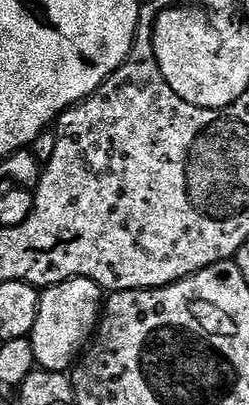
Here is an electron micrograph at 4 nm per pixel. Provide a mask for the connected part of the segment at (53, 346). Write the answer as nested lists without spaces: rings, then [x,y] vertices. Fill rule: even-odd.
[[[69,278],[41,294],[33,330],[28,336],[34,363],[43,370],[68,371],[92,339],[103,309],[103,291],[90,278]]]

